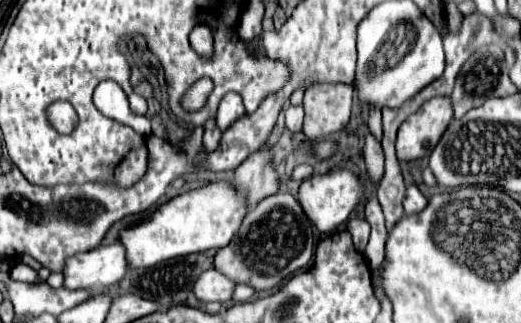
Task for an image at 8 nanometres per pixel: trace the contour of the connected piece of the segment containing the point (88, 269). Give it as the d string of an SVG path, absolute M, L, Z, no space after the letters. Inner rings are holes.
M121 244L99 246L67 258L63 270L63 288L101 292L107 286L117 284L127 270L125 248Z

